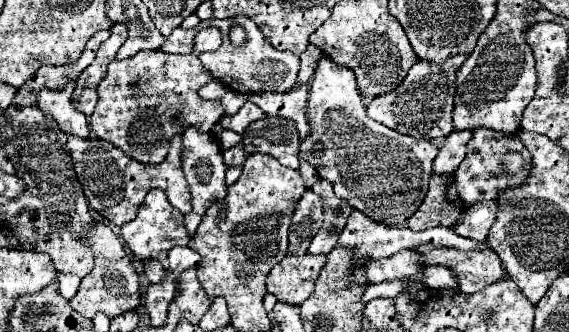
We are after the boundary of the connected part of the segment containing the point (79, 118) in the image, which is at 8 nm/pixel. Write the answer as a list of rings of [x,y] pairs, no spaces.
[[[70,82],[66,86],[66,90],[62,90],[62,92],[40,90],[40,94],[38,94],[38,106],[40,106],[40,110],[46,116],[52,116],[66,134],[78,136],[78,138],[88,138],[90,130],[88,130],[86,116],[82,112],[78,112],[72,106],[72,102],[70,102],[72,90],[74,90],[74,82]]]

